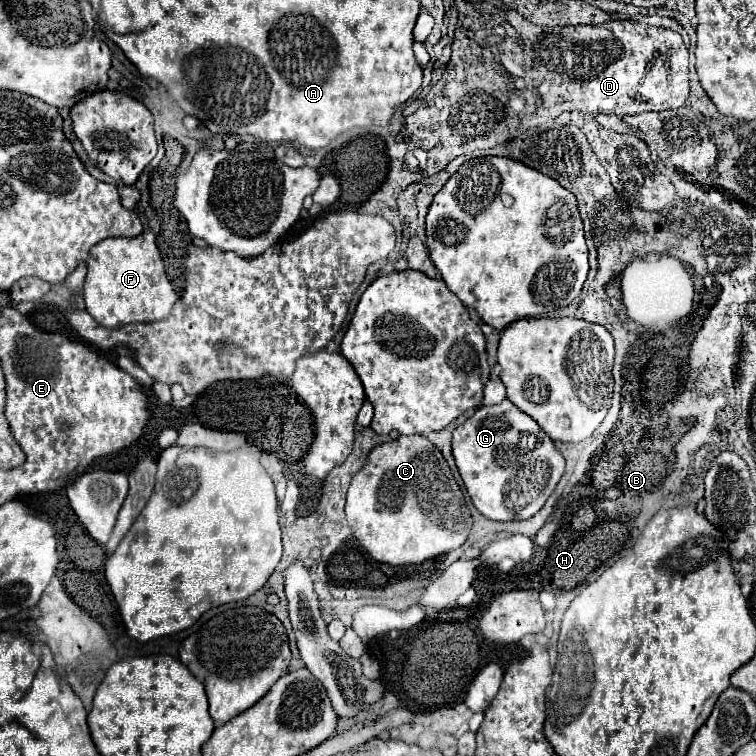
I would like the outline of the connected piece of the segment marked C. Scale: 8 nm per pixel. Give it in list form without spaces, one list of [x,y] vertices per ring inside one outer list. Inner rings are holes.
[[[400,436],[398,440],[380,444],[370,452],[366,466],[352,478],[346,498],[346,518],[356,540],[366,548],[366,552],[374,560],[390,566],[422,564],[456,550],[466,542],[472,528],[472,516],[456,478],[440,450],[424,436]]]

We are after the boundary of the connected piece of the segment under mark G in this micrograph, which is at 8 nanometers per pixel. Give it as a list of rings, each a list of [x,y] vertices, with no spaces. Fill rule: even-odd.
[[[504,400],[496,406],[480,406],[474,412],[474,416],[470,416],[464,424],[460,424],[454,430],[452,454],[456,458],[458,472],[472,498],[472,504],[486,518],[490,518],[490,520],[526,520],[526,518],[532,518],[544,506],[544,502],[528,502],[528,460],[526,460],[526,456],[532,456],[534,448],[526,446],[526,442],[528,442],[528,436],[534,436],[534,428],[536,428],[536,420],[532,420],[528,414],[518,410],[510,400]],[[506,472],[514,472],[514,474],[510,478],[506,478]]]

